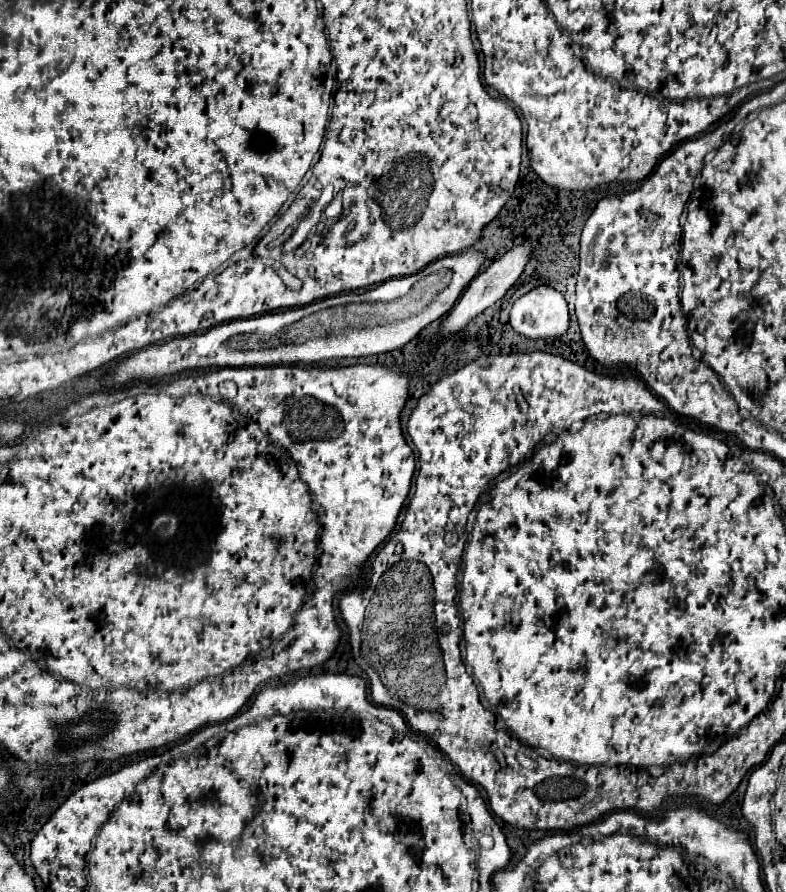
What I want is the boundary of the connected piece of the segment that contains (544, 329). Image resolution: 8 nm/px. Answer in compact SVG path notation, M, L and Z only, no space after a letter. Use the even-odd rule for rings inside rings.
M547 285L519 297L511 307L511 327L529 337L559 337L569 327L569 311L563 295Z

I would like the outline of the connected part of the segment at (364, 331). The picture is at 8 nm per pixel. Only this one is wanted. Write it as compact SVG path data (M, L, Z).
M477 251L449 255L415 275L389 279L365 293L335 295L299 309L237 319L225 325L217 325L207 333L171 339L163 345L151 345L119 363L107 381L127 383L131 379L163 379L189 369L205 367L317 363L327 359L387 353L403 347L415 339L421 329L449 313L457 297L479 273L483 259L483 253Z

